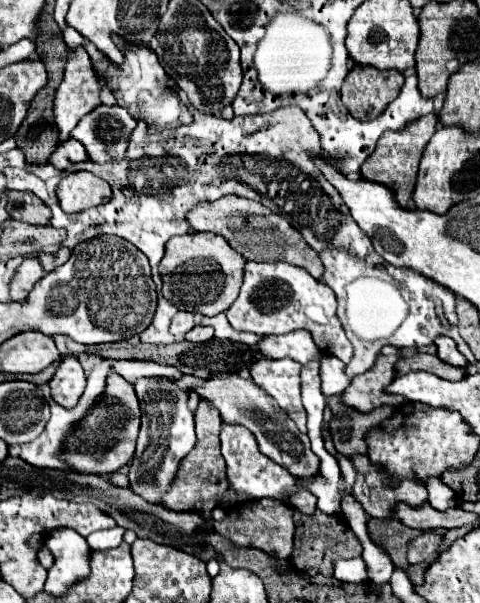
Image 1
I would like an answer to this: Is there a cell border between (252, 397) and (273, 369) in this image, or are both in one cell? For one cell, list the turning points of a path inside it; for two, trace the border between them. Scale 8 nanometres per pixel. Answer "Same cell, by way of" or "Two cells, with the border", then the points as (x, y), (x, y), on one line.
Two cells, with the border (252, 378), (260, 389), (263, 389), (270, 397), (274, 398), (279, 408), (292, 418), (292, 421), (297, 424), (298, 428)

